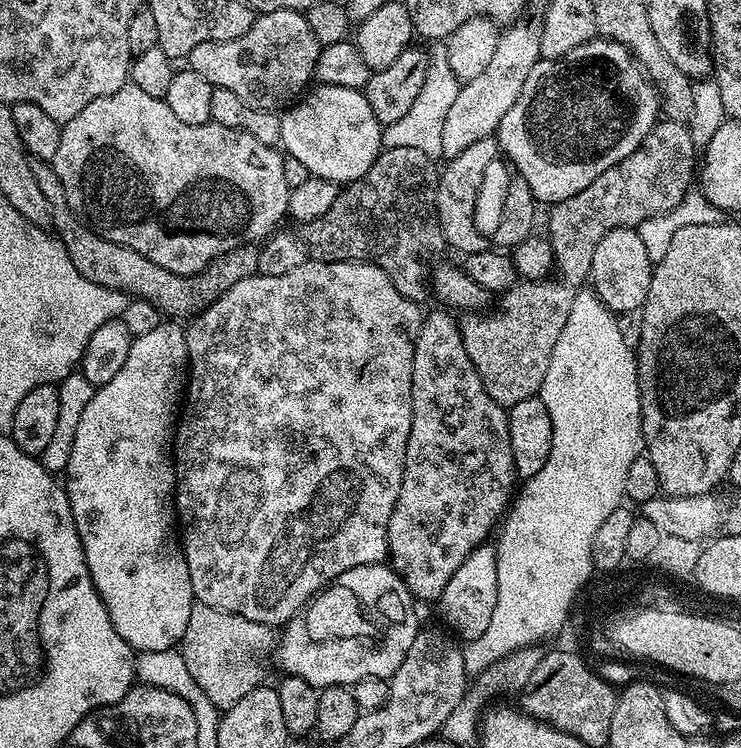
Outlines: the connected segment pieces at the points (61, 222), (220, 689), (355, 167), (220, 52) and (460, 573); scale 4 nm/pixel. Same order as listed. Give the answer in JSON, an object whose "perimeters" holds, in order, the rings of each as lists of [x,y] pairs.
{"perimeters":[[[[32,160],[32,169],[34,182],[38,182],[42,194],[46,194],[46,202],[52,215],[52,228],[66,254],[70,254],[70,262],[74,262],[82,278],[90,278],[90,282],[98,282],[98,286],[106,286],[106,290],[118,290],[125,292],[130,298],[150,302],[168,318],[191,318],[209,308],[223,292],[234,286],[234,282],[242,282],[242,278],[257,275],[256,263],[260,250],[256,244],[243,244],[222,254],[193,276],[170,274],[170,270],[162,270],[162,266],[150,262],[150,258],[142,258],[138,250],[130,250],[130,246],[122,246],[118,242],[102,238],[78,219],[72,212],[70,202],[66,202],[66,190],[62,190],[62,182],[58,182],[58,174],[49,161]]],[[[193,603],[190,610],[190,622],[186,622],[186,634],[182,634],[178,649],[191,677],[198,682],[198,687],[213,702],[221,713],[228,712],[234,702],[246,698],[250,690],[261,687],[264,680],[264,659],[273,655],[278,643],[278,632],[271,624],[250,622],[250,618],[242,618],[238,614],[230,614],[226,610],[214,610],[214,606]]],[[[320,84],[305,91],[281,115],[280,121],[283,151],[298,158],[309,174],[341,186],[362,178],[382,151],[382,125],[358,88]]],[[[274,10],[259,13],[250,30],[238,34],[238,38],[194,46],[194,50],[187,54],[186,64],[202,74],[213,88],[238,94],[246,106],[280,110],[291,105],[313,83],[321,47],[306,22],[304,12]]],[[[485,542],[471,551],[466,561],[458,566],[443,594],[440,595],[438,607],[445,627],[452,631],[461,641],[477,640],[490,626],[491,615],[498,602],[497,552],[495,545]]]]}

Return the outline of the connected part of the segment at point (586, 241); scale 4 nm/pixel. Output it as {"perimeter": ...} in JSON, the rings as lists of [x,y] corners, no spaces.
{"perimeter":[[[661,119],[634,154],[610,166],[610,170],[602,170],[602,174],[598,174],[586,190],[578,190],[574,198],[566,198],[547,209],[546,238],[556,259],[554,272],[557,277],[560,275],[560,280],[517,282],[499,297],[496,312],[476,310],[459,321],[462,346],[466,346],[466,354],[470,354],[474,370],[478,370],[486,394],[490,394],[494,402],[509,410],[522,399],[539,393],[550,366],[550,354],[554,354],[554,342],[558,342],[558,334],[562,334],[562,326],[566,326],[566,318],[570,318],[570,306],[583,285],[580,283],[592,275],[598,242],[602,242],[610,230],[636,228],[646,218],[674,210],[693,187],[698,172],[697,156],[698,146],[687,123]]]}

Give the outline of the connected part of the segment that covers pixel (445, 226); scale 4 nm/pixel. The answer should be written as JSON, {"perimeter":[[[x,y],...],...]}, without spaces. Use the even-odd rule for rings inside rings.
{"perimeter":[[[495,135],[486,138],[478,138],[462,154],[451,157],[448,164],[439,169],[440,181],[436,187],[436,209],[438,210],[438,222],[442,226],[444,243],[449,249],[460,252],[464,256],[484,252],[490,246],[487,235],[480,233],[476,225],[476,203],[480,200],[480,191],[484,188],[484,179],[488,176],[488,167],[495,156],[501,155],[500,145]]]}

